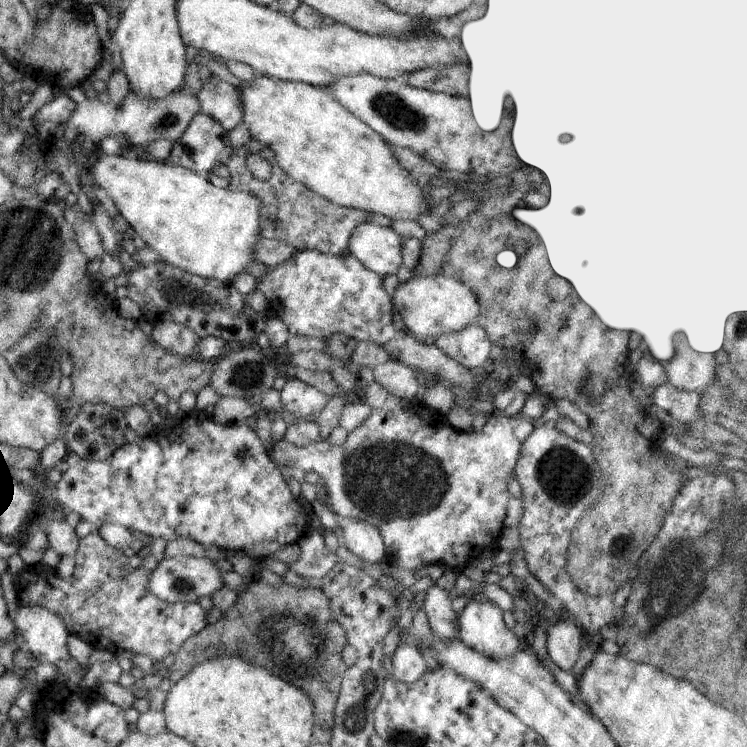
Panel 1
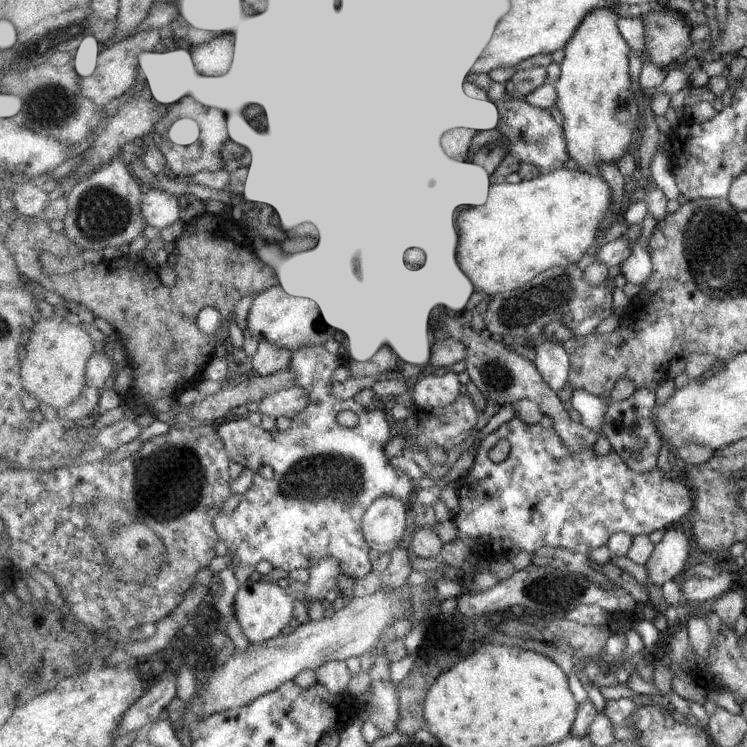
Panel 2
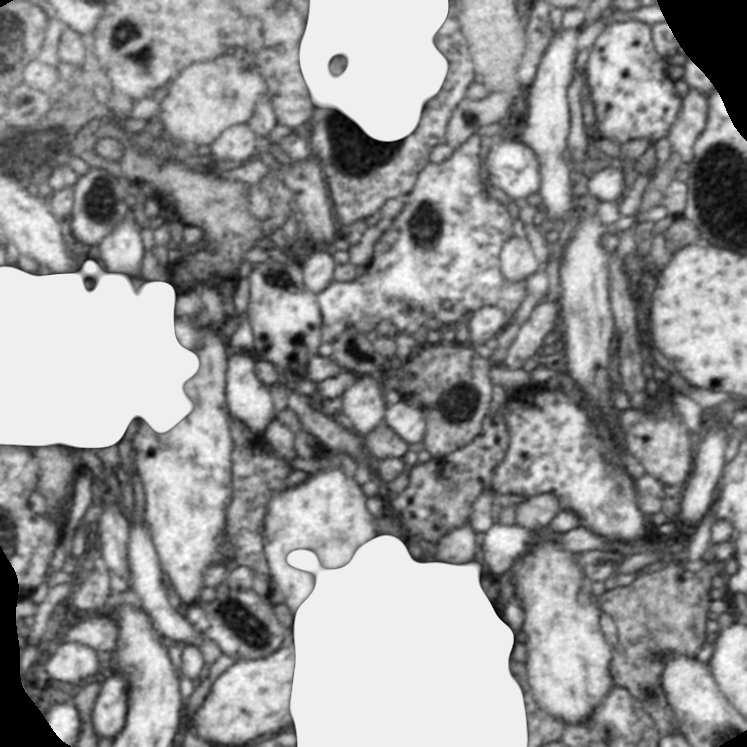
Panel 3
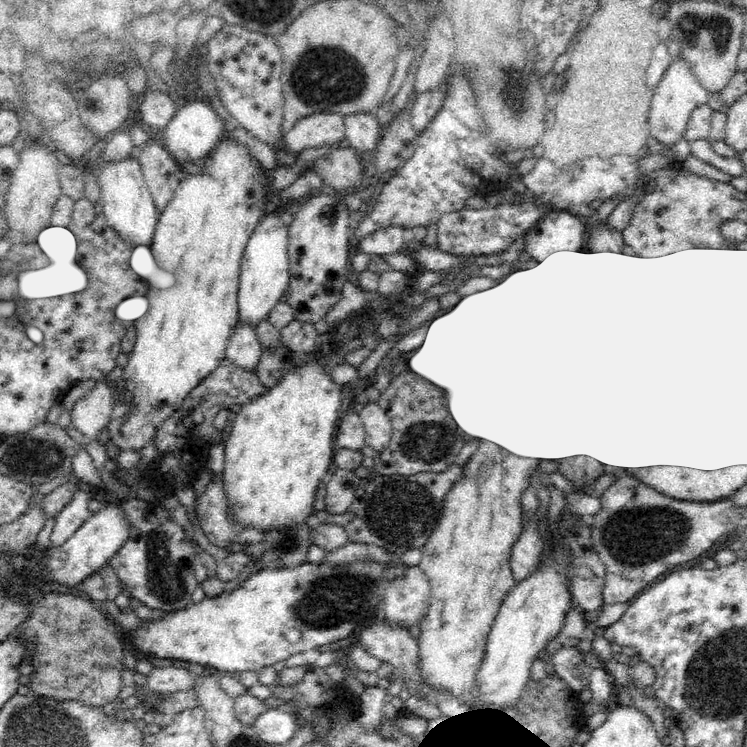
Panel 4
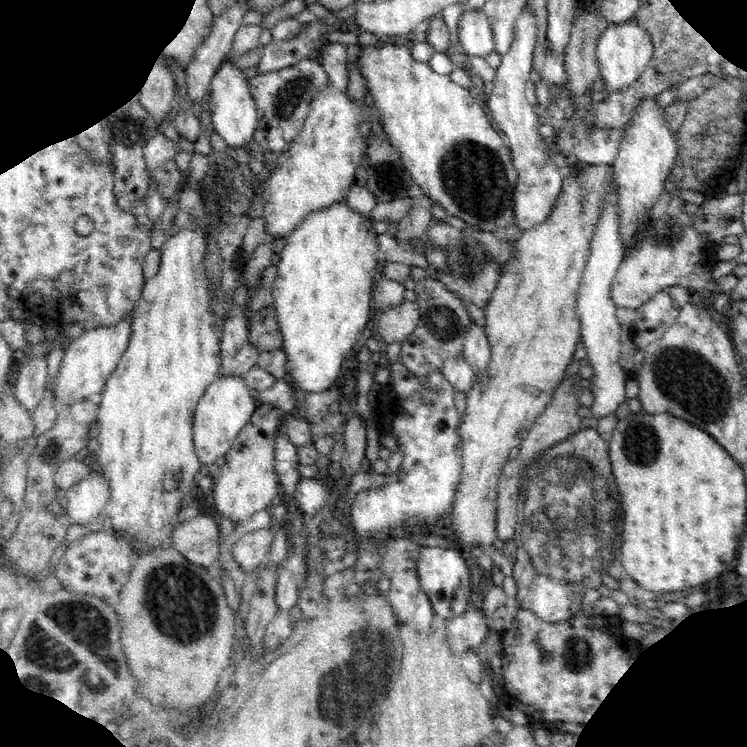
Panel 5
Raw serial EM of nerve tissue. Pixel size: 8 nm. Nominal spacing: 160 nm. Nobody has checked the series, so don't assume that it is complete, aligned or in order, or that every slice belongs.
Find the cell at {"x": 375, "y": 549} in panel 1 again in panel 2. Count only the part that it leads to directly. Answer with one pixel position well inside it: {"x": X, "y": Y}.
{"x": 385, "y": 521}

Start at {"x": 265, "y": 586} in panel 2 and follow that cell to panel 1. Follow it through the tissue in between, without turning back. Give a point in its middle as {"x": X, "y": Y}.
{"x": 481, "y": 624}

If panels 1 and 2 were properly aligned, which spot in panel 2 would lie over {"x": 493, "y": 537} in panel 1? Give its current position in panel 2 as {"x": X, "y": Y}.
{"x": 253, "y": 537}

